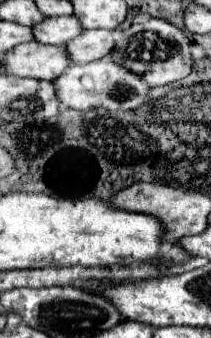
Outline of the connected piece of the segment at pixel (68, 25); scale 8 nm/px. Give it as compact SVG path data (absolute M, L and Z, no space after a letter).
M47 17L41 23L31 27L33 37L37 43L43 45L65 45L67 39L79 35L81 27L75 23L75 17Z

